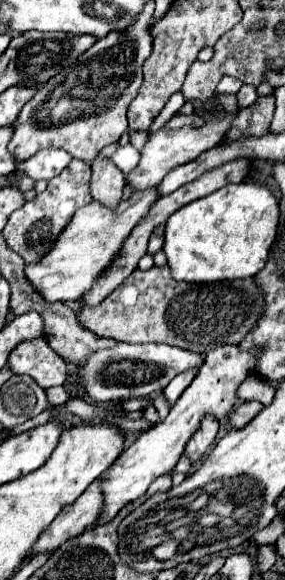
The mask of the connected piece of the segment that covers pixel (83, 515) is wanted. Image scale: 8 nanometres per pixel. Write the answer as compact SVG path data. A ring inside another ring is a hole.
M96 479L80 499L76 499L72 505L64 507L62 513L52 521L52 525L40 535L40 541L32 545L32 553L26 559L32 559L40 553L52 553L68 539L80 535L88 525L96 521L96 515L102 507L102 495L100 495L100 481Z

